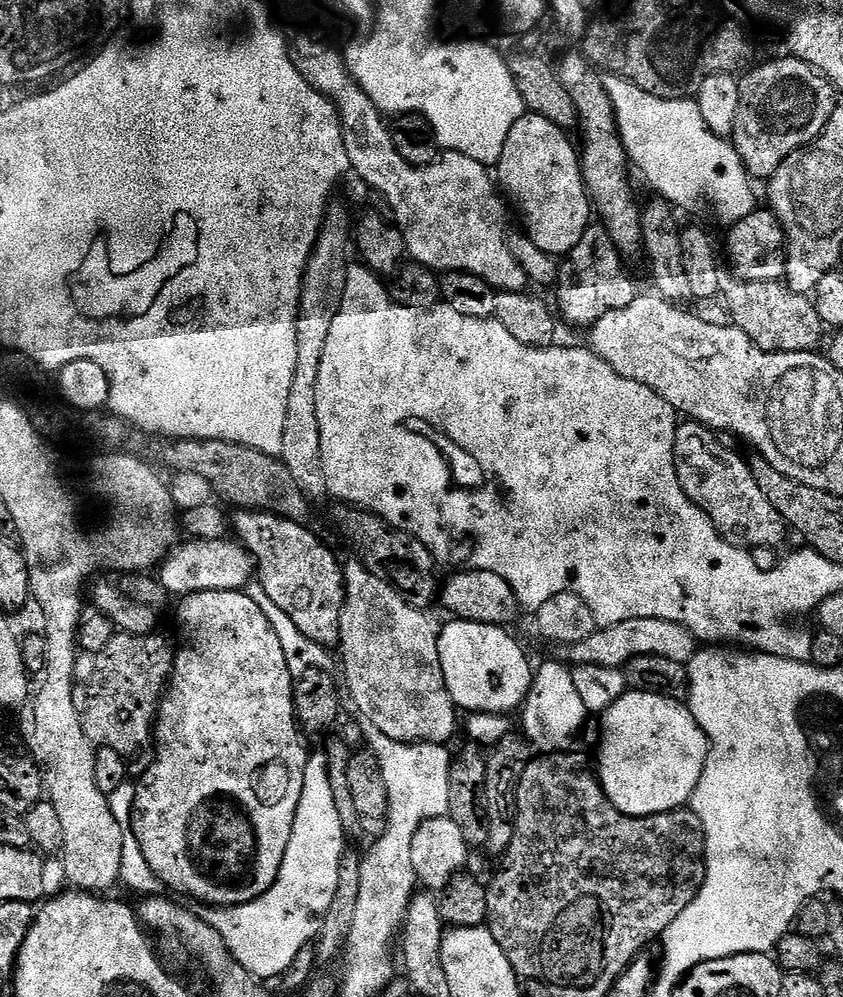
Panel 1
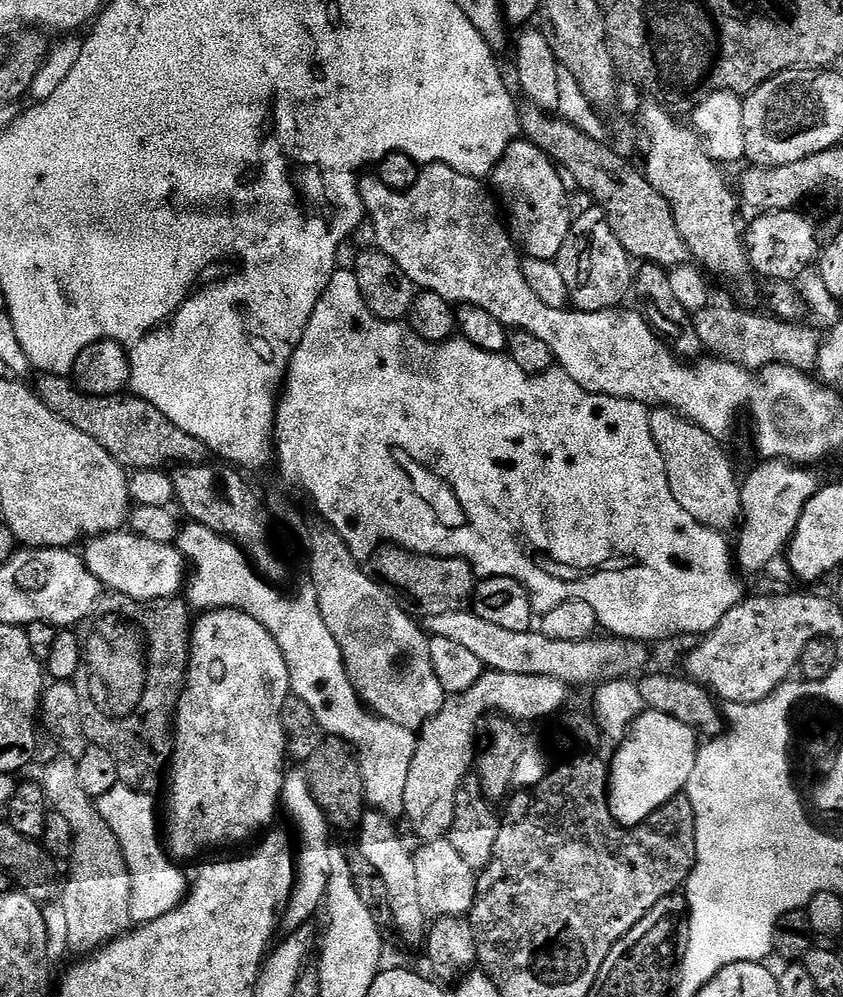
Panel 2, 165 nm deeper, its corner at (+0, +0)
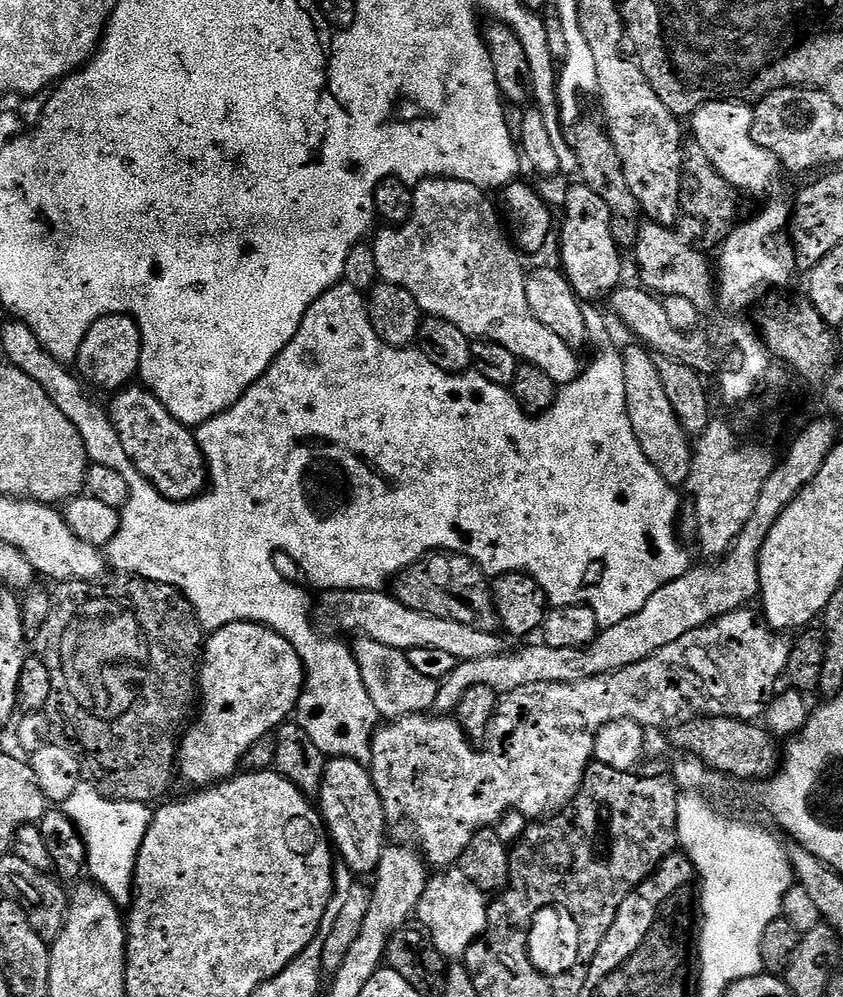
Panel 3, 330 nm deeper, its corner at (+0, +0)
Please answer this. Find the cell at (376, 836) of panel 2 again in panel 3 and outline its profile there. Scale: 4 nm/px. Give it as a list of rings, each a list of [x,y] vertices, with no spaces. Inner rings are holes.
[[[345,756],[329,759],[324,765],[318,808],[339,859],[350,866],[360,864],[361,870],[368,874],[375,873],[386,847],[384,831],[388,832],[390,827],[371,771],[359,760]]]

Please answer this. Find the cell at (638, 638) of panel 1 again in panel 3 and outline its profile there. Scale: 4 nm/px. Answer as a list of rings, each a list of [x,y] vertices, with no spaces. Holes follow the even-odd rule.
[[[328,590],[323,593],[323,596],[325,606],[332,611],[333,618],[346,631],[356,632],[355,634],[360,636],[368,636],[371,640],[382,642],[384,646],[394,646],[403,652],[409,652],[415,648],[446,650],[449,654],[454,654],[454,658],[459,662],[474,658],[500,656],[506,651],[503,635],[474,630],[474,626],[462,626],[462,622],[454,622],[446,618],[422,614],[418,610],[410,610],[410,606],[402,606],[402,602],[398,602],[395,596],[384,590],[378,592]]]

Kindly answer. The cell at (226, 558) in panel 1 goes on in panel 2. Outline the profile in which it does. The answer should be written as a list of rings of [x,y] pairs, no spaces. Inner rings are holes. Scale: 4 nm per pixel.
[[[117,530],[93,536],[84,546],[84,565],[105,589],[113,588],[124,596],[140,596],[136,598],[172,598],[185,587],[186,561],[176,544],[150,542],[131,530]]]

